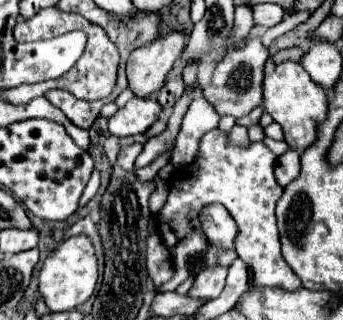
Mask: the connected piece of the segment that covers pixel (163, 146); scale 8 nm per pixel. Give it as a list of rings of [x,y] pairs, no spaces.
[[[185,88],[183,96],[181,96],[181,100],[179,100],[179,102],[181,102],[181,108],[179,108],[179,104],[175,104],[173,114],[171,114],[171,118],[169,118],[167,130],[161,132],[161,134],[157,134],[157,136],[151,136],[151,138],[143,144],[143,152],[137,156],[135,166],[149,166],[155,158],[159,158],[161,154],[173,150],[177,132],[179,132],[179,128],[181,128],[183,114],[185,114],[185,110],[187,110],[185,106],[187,106],[187,102],[191,104],[191,100],[193,100],[195,96],[197,96],[197,92],[189,92],[189,88]]]

